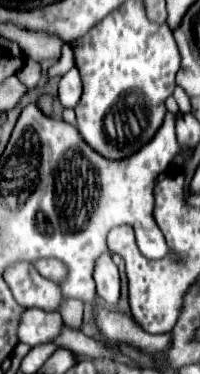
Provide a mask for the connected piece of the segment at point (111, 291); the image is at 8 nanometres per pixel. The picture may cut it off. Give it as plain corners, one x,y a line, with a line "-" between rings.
104,252
104,254
96,260
94,280
96,280
98,296
100,296
108,306
116,306
116,304
118,304
118,296
120,296
120,276
118,276
116,264
112,262
110,252

